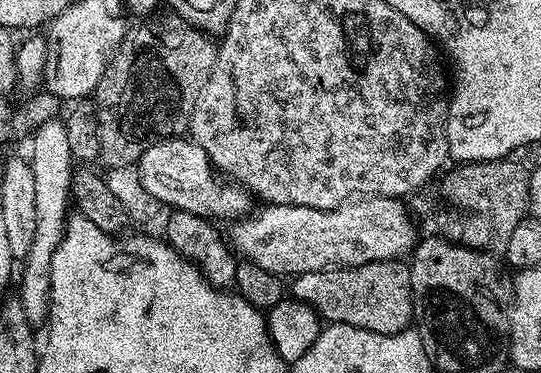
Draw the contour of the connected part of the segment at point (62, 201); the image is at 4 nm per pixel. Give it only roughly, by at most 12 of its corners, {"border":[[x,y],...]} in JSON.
{"border":[[62,120],[31,141],[37,231],[17,299],[51,312],[51,264],[69,220],[73,158]]}

